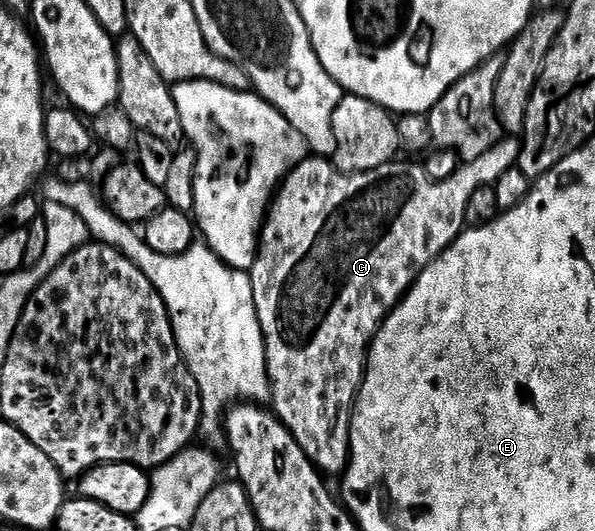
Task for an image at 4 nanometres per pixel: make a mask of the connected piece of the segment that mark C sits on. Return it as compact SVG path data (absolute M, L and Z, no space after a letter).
M509 135L498 141L487 155L479 155L479 159L467 161L460 169L451 175L451 179L436 181L427 175L424 164L412 165L409 161L394 159L388 161L383 167L375 167L375 171L363 171L362 173L342 173L332 160L321 155L313 155L299 162L295 168L281 182L270 206L265 214L265 223L261 227L261 239L257 247L257 258L252 269L248 270L249 278L253 284L255 295L255 311L259 315L261 330L265 336L265 358L267 359L267 371L269 383L273 386L271 398L272 412L284 423L291 435L303 447L306 455L313 460L314 465L322 474L344 474L349 466L349 428L353 417L353 404L357 402L357 392L361 390L361 384L365 378L365 364L369 358L369 346L372 345L375 335L381 330L381 325L389 317L400 301L405 298L409 288L417 281L417 276L424 271L430 263L441 253L449 248L449 244L457 238L466 228L465 216L467 215L467 203L471 195L484 185L497 184L499 175L503 171L514 168L521 154L521 143L516 136Z

